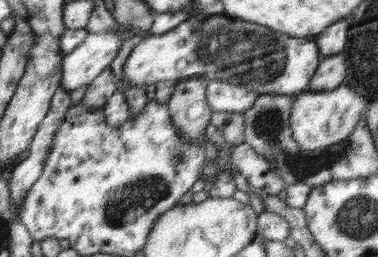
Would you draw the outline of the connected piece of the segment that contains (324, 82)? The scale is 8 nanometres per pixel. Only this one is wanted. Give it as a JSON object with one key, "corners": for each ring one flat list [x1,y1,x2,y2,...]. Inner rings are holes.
{"corners":[[335,54,325,58,319,66,318,73,311,78,308,92,330,92,344,83,347,75,345,56]]}

